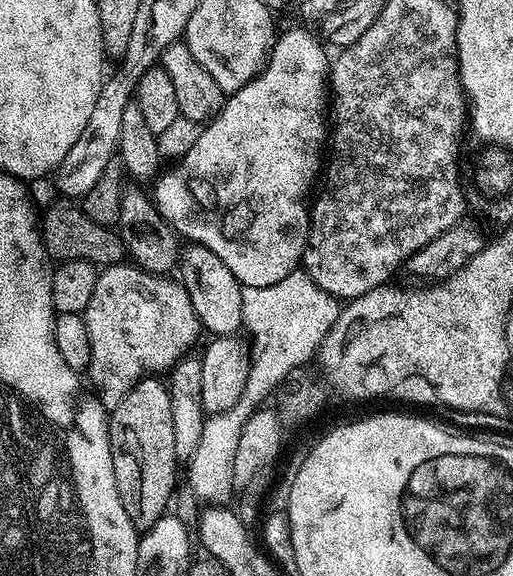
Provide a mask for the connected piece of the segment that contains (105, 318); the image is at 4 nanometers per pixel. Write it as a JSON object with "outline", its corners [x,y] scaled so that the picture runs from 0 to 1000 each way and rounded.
{"outline":[[[230,457],[199,465],[189,477],[189,490],[185,491],[185,507],[177,510],[177,526],[170,526],[166,542],[162,545],[166,559],[170,561],[170,589],[177,589],[177,627],[170,642],[170,661],[177,670],[179,681],[197,694],[197,705],[209,714],[232,707],[232,700],[240,693],[240,686],[248,686],[248,679],[255,679],[255,672],[265,661],[273,661],[285,649],[285,644],[327,644],[335,641],[337,632],[351,625],[384,592],[384,583],[394,583],[396,573],[388,554],[380,547],[380,533],[372,533],[372,519],[365,512],[361,497],[353,493],[351,486],[331,484],[322,477],[308,477],[302,474],[281,474],[277,467],[269,467],[257,457]]]}

